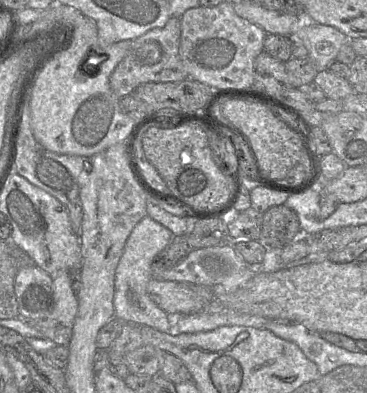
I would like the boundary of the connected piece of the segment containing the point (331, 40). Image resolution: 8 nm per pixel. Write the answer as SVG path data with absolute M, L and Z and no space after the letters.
M304 20L299 29L291 34L291 42L301 41L308 51L318 71L327 69L330 62L336 59L340 48L350 39L340 30L329 25Z

